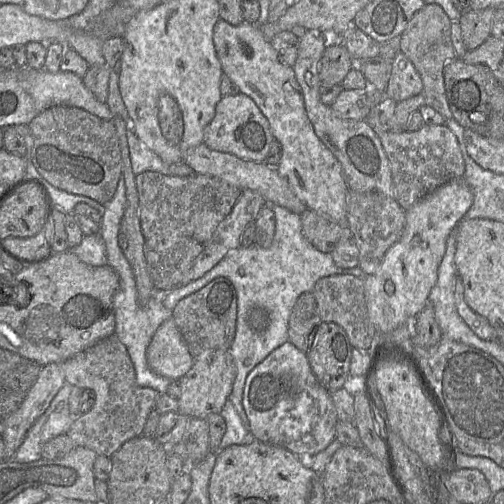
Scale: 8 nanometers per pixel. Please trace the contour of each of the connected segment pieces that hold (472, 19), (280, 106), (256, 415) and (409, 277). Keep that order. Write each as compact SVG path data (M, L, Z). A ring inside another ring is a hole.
M493 8L463 12L458 22L468 51L478 48L491 36L493 15Z
M220 18L214 25L213 42L224 74L238 86L241 93L256 103L269 121L274 138L281 144L282 154L276 169L279 175L287 181L290 189L308 209L339 224L347 223L346 199L349 187L344 179L341 164L316 135L308 118L301 87L293 68L279 61L271 41L264 36L257 24L243 21L240 25L232 25Z
M290 341L249 372L242 403L257 441L282 446L302 459L310 459L336 438L338 415L331 393L316 378L307 354Z
M459 178L459 179L454 179L440 186L439 188L437 188L436 190L434 190L433 192L431 192L430 194L428 194L418 202L416 202L412 207L405 210L406 221L401 238L388 249L378 272L374 275L366 276L365 279L364 291L365 291L365 300L366 300L368 318L379 333L381 334L391 333L401 325L405 324L409 318L416 317L421 312L421 310L425 307L425 305L429 302L430 292L432 288L435 286L438 279L438 268L446 251L447 239L455 230L455 228L458 226L458 224L461 222L461 220L464 219L466 213L471 208L472 204L473 204L472 191L467 185L467 183L465 182L465 180L463 178Z

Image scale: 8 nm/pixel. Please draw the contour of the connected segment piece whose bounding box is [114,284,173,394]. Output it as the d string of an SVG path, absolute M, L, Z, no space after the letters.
M135 284L135 291L129 292L127 297L124 297L122 300L122 302L124 302L124 311L119 317L119 331L117 330L117 332L114 332L119 340L125 345L131 361L133 362L137 384L141 387L151 387L159 393L164 394L167 394L167 388L171 380L156 374L150 369L147 363L146 350L157 328L165 320L173 317L173 311L167 309L162 303L162 299L166 293L167 292L158 292L158 295L150 298L146 306L141 306L138 303Z

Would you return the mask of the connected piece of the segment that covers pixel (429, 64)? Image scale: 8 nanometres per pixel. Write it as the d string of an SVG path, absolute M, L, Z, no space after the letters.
M426 4L414 14L400 36L400 51L413 63L421 76L423 89L418 95L397 103L393 125L390 126L391 131L406 130L410 116L422 106L432 107L446 120L453 118L447 100L443 73L446 64L458 59L451 41L451 23L452 21L439 5Z

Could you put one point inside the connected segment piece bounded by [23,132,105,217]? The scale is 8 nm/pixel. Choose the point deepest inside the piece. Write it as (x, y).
(64, 201)

